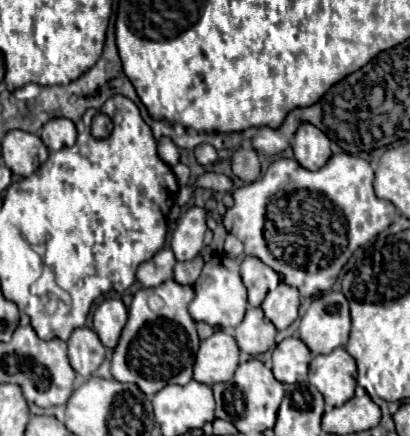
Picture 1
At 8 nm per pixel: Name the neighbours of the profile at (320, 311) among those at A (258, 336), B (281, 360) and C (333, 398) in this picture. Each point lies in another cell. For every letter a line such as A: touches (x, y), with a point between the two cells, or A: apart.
A: apart
B: touches (305, 344)
C: touches (329, 352)

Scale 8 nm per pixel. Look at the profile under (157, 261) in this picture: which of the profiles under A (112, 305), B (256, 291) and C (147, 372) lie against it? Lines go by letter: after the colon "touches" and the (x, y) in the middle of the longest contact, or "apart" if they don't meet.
A: apart
B: apart
C: touches (158, 285)

